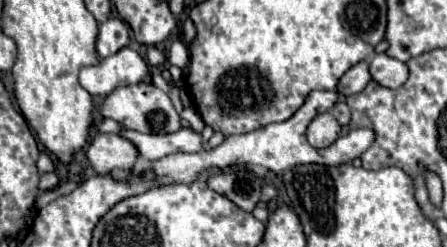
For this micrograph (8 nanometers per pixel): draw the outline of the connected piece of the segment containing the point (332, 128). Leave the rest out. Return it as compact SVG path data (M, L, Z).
M330 112L318 114L308 126L308 142L314 148L326 148L332 142L336 142L338 136L340 136L340 124L336 122L336 118L332 118Z

